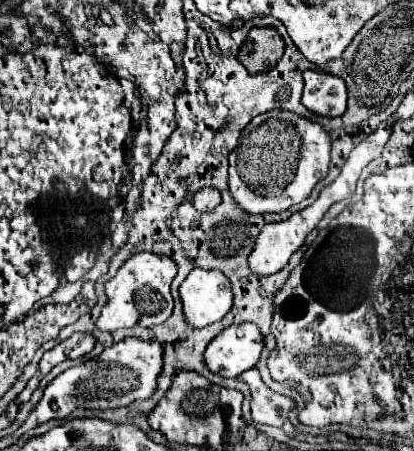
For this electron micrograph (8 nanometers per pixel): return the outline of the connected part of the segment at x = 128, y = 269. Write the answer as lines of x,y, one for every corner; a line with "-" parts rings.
139,253
133,255
125,265
117,271
117,275
107,281
105,291
107,291
107,305
103,307
97,327
101,331
115,331
123,327
135,327
141,317
145,317
145,325
153,327
169,319
173,311
173,297
171,297
171,281
177,275
177,265
173,263
171,257
157,255
157,253

